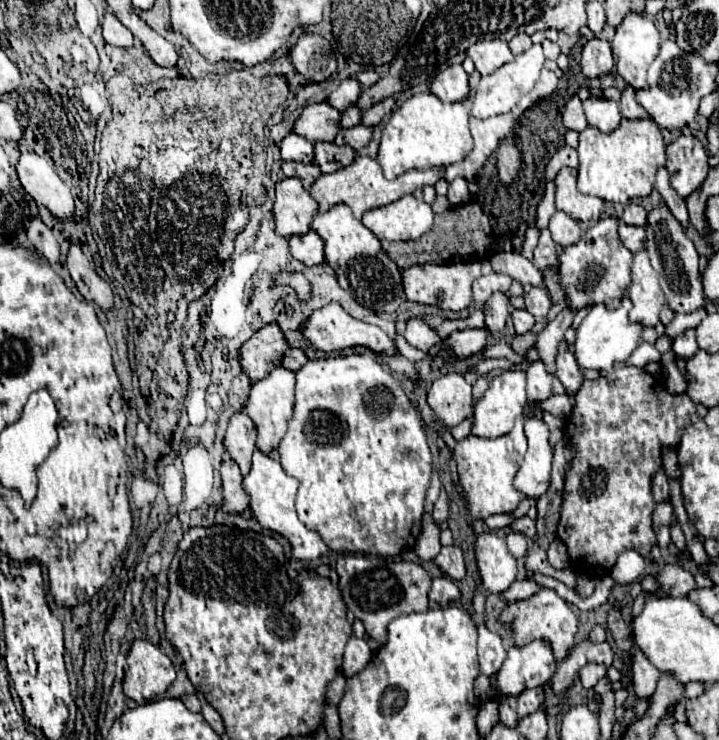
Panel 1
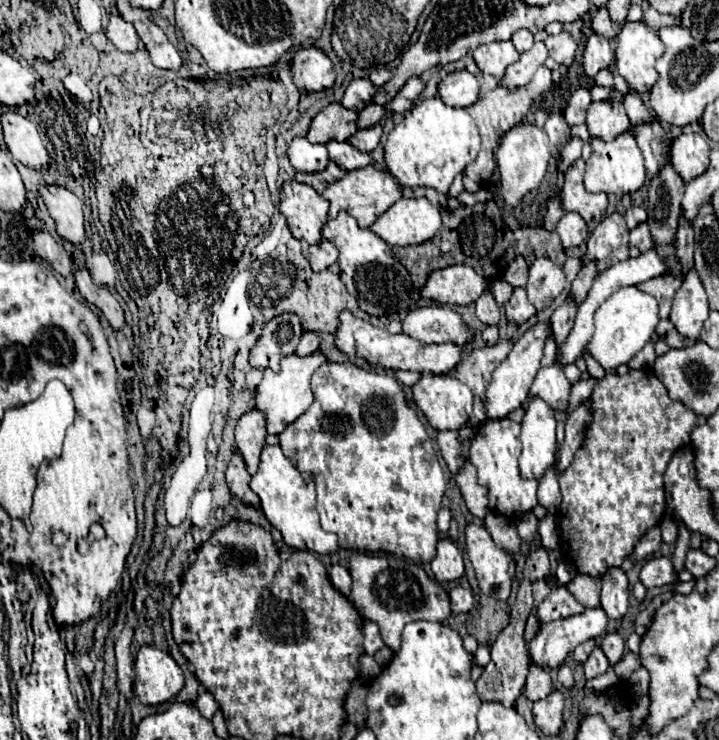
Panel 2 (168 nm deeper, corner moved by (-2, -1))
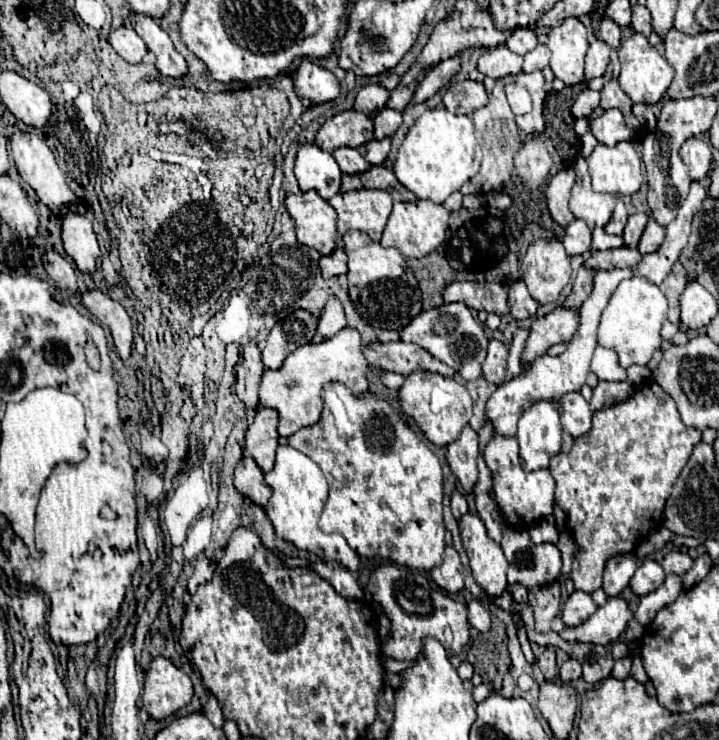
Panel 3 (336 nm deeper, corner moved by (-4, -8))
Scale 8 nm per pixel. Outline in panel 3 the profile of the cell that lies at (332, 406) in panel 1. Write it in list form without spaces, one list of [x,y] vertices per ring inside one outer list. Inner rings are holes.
[[[332,382],[322,390],[322,400],[324,410],[320,422],[288,438],[288,444],[310,456],[328,480],[330,496],[320,518],[320,528],[342,534],[362,558],[384,558],[414,570],[440,566],[446,528],[442,522],[442,470],[434,452],[416,438],[388,402],[376,398],[372,392],[356,398],[344,384]]]

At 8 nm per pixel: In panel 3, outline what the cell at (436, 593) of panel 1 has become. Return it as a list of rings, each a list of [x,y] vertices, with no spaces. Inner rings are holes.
[[[472,600],[468,604],[468,618],[470,618],[470,624],[476,630],[480,630],[480,632],[488,632],[490,630],[490,624],[492,624],[490,612],[478,600]]]

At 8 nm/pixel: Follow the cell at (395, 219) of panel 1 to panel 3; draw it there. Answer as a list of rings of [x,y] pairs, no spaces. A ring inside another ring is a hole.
[[[430,200],[394,202],[394,210],[388,218],[380,244],[398,248],[406,258],[422,258],[434,252],[444,242],[446,226],[448,226],[448,210],[440,204],[434,204]]]

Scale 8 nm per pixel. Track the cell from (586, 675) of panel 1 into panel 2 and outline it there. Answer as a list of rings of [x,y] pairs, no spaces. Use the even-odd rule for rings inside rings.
[[[596,647],[596,649],[590,653],[588,661],[584,663],[586,679],[594,679],[594,677],[598,677],[598,675],[606,673],[606,671],[608,671],[608,667],[610,667],[610,663],[608,663],[606,655],[602,653],[602,649],[600,649],[600,647]]]

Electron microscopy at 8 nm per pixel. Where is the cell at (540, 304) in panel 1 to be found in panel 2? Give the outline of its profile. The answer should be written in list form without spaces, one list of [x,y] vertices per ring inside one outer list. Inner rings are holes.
[[[540,257],[530,267],[530,277],[526,285],[528,301],[536,307],[536,311],[544,311],[560,295],[560,291],[564,289],[564,283],[566,283],[566,277],[562,269],[556,267],[550,259]]]

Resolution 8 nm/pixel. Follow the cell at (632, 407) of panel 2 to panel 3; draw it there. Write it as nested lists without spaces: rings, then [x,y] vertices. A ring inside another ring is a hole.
[[[650,384],[648,388],[636,390],[632,398],[594,412],[592,430],[576,438],[568,454],[560,452],[550,460],[550,474],[556,480],[556,504],[566,512],[570,534],[578,544],[578,554],[574,556],[570,572],[578,590],[588,594],[598,590],[602,586],[606,560],[616,554],[632,552],[652,528],[660,526],[672,484],[700,440],[702,432],[682,422],[676,402],[658,384]]]

